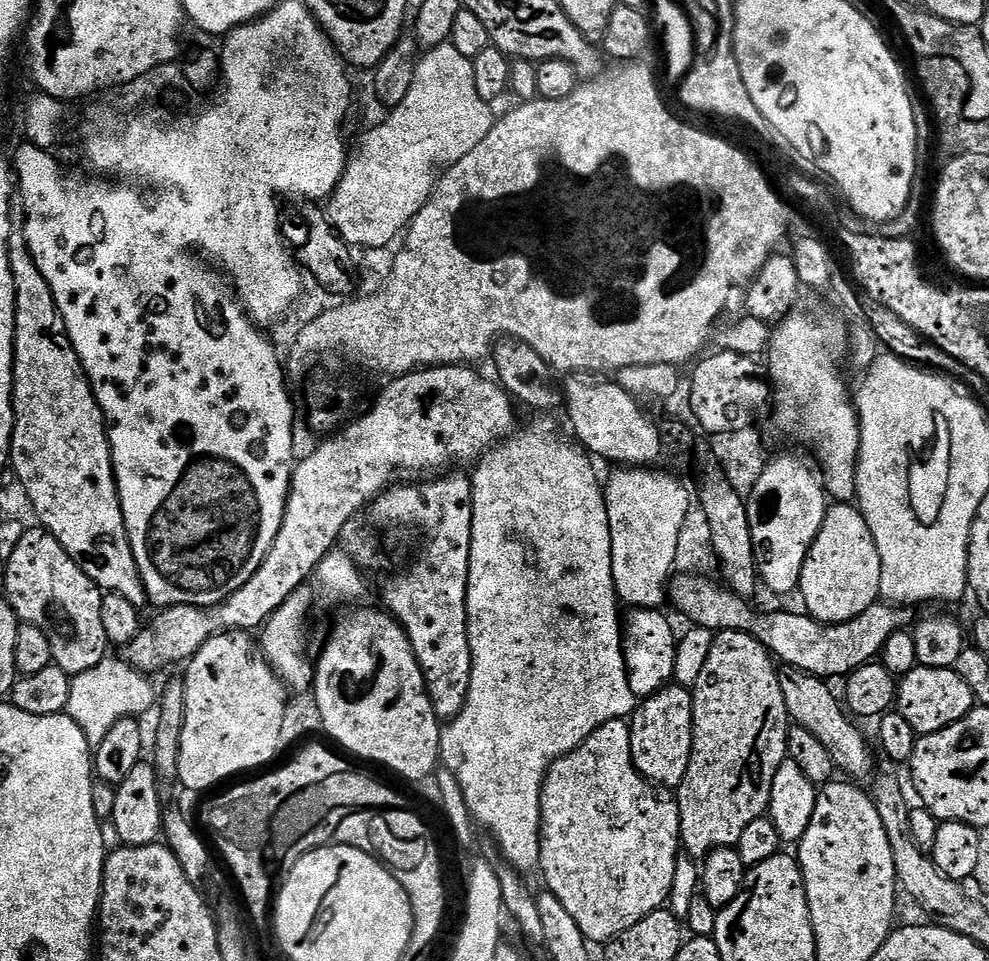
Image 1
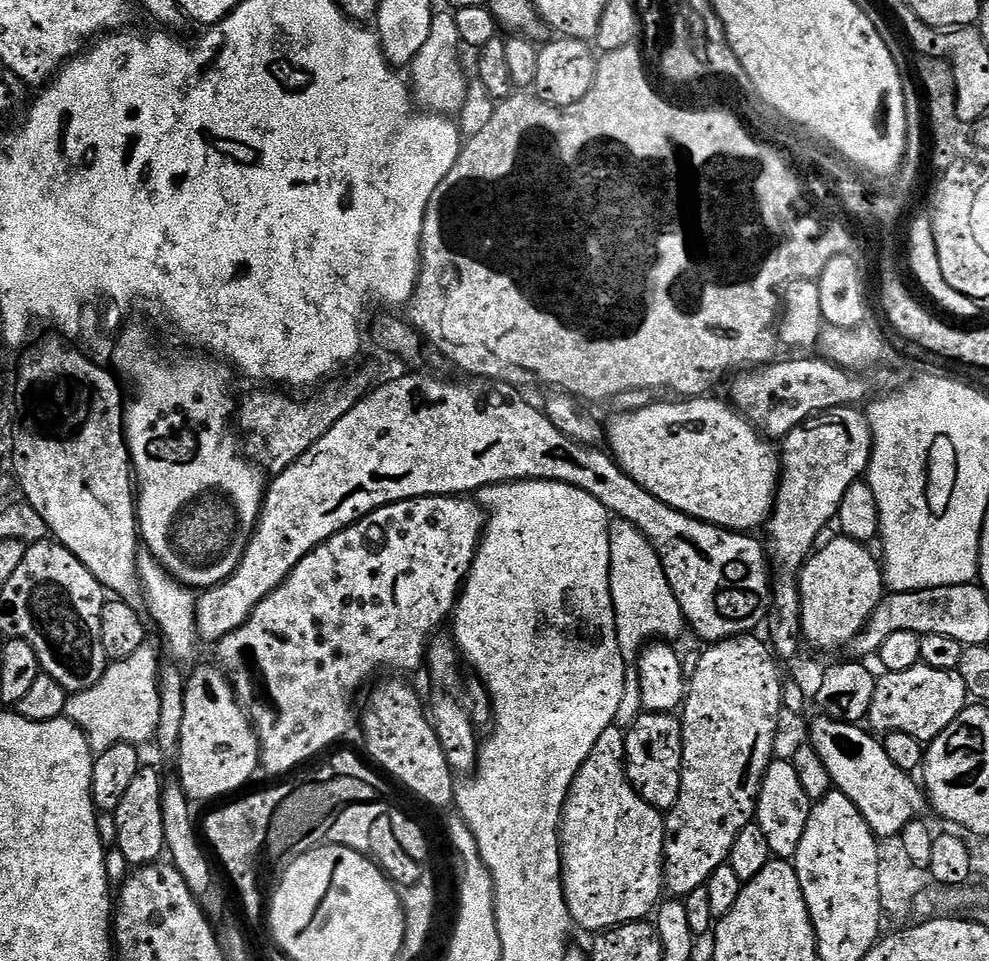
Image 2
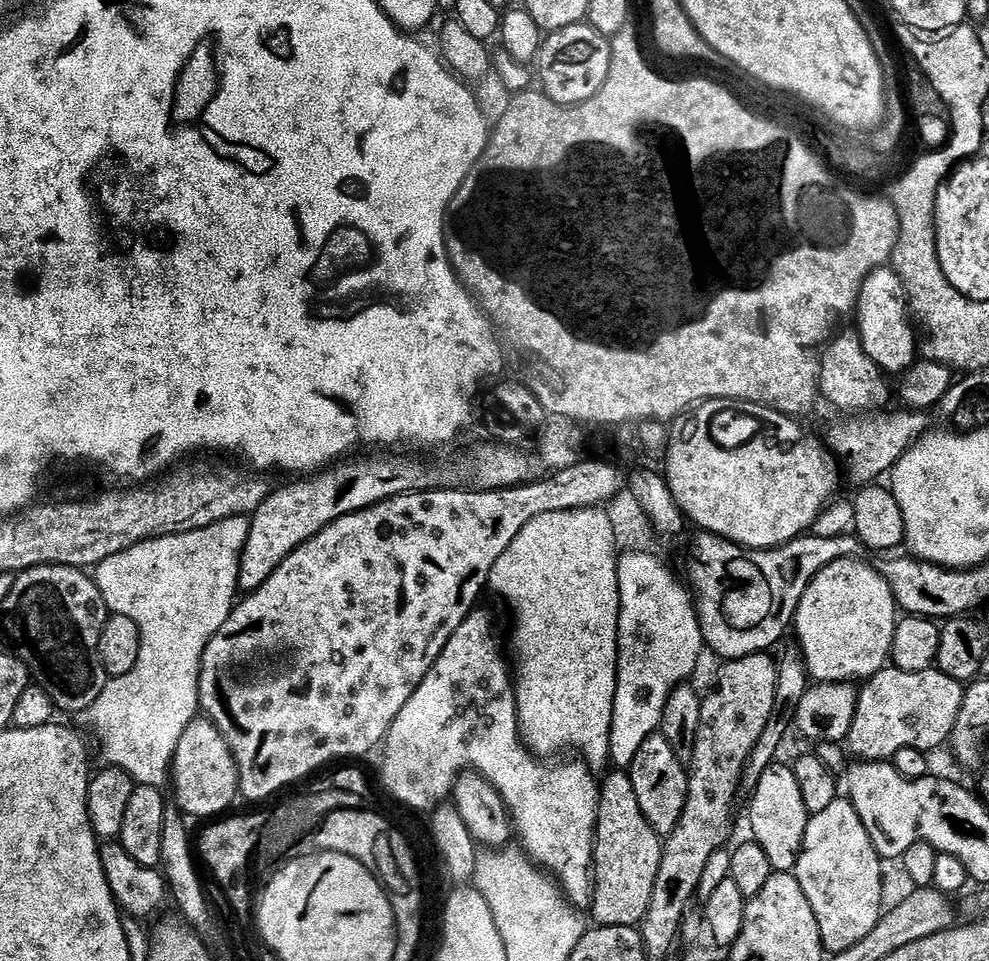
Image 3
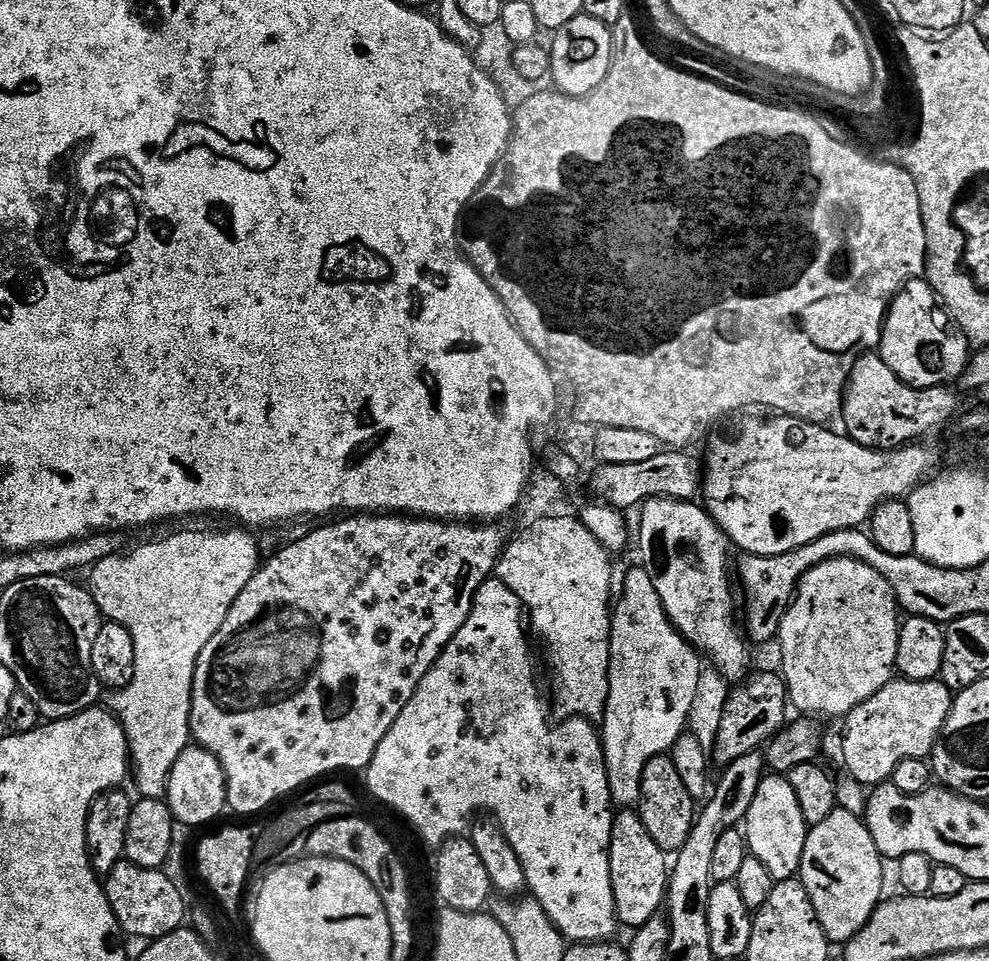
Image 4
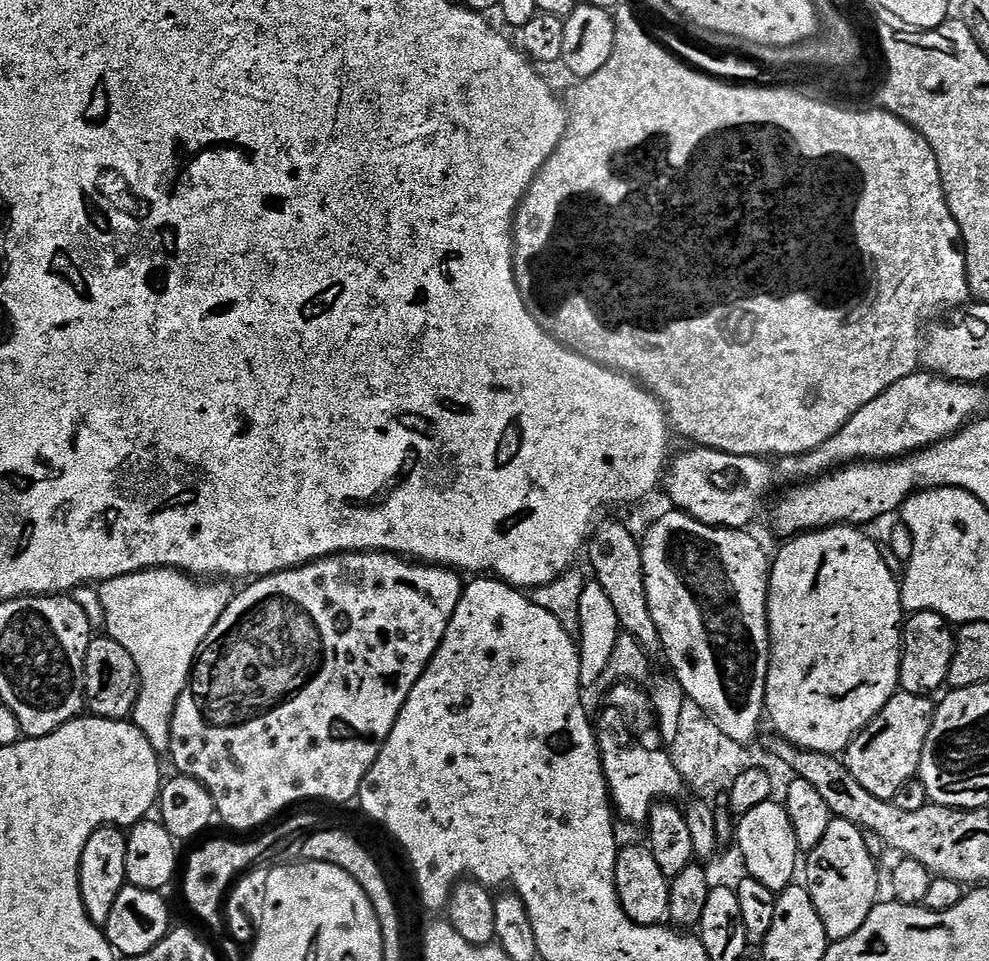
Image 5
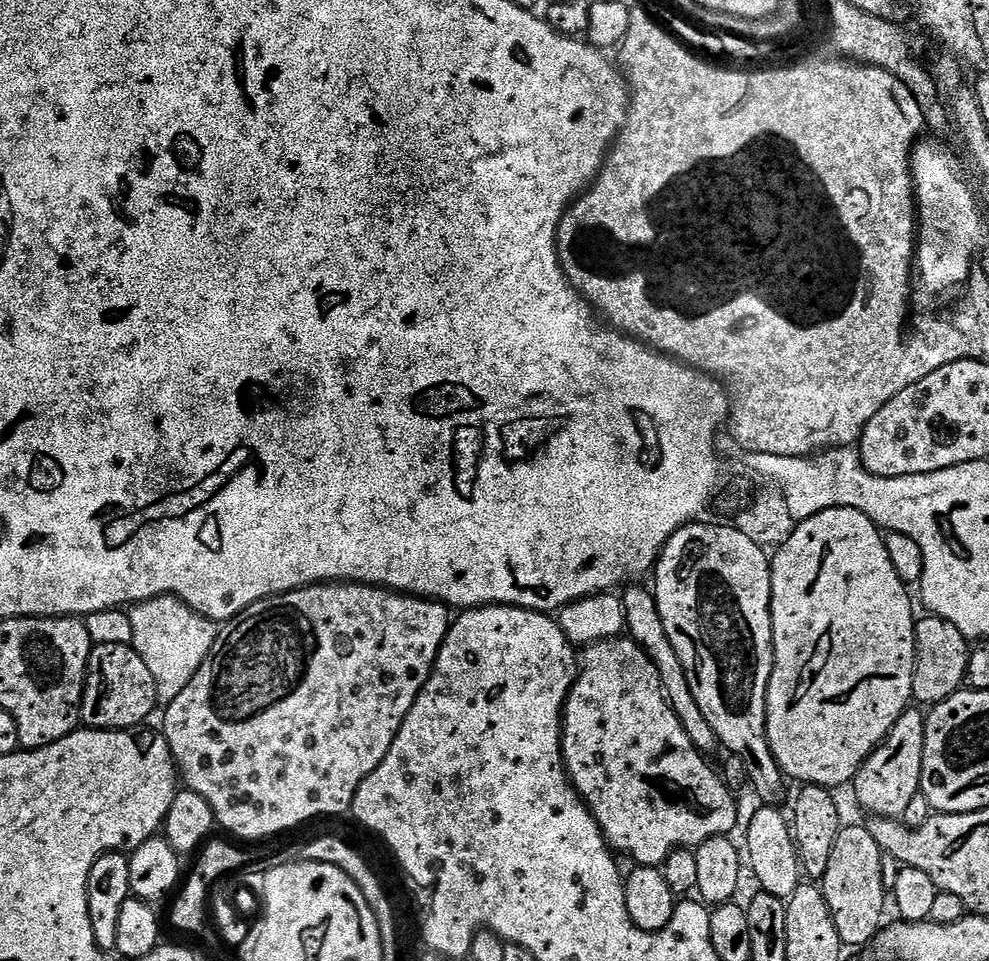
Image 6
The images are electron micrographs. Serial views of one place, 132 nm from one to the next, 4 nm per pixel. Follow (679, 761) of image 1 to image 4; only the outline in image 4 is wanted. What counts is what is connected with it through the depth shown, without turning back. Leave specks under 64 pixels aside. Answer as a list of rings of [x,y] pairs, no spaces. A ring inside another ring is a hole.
[[[671,755],[654,756],[646,763],[642,772],[638,811],[646,826],[646,834],[654,838],[654,842],[665,854],[678,853],[682,846],[686,846],[686,838],[690,838],[690,830],[696,825],[698,804],[682,783],[678,766],[674,766]]]

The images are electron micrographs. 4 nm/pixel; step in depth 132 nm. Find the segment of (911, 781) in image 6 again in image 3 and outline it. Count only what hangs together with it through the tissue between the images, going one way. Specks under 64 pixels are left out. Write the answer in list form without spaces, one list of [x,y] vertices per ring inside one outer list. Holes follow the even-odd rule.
[[[885,666],[867,677],[859,689],[857,712],[850,726],[846,747],[857,761],[891,761],[898,750],[917,748],[931,753],[939,744],[949,743],[960,707],[965,685],[933,666],[926,670],[907,672]]]

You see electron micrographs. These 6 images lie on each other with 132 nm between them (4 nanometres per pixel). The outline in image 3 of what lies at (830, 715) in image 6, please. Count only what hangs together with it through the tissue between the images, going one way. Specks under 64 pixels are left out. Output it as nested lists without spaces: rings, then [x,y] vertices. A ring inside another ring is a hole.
[[[860,558],[839,560],[826,566],[810,582],[806,594],[802,594],[794,621],[795,639],[804,654],[809,677],[816,682],[838,683],[860,682],[873,676],[889,663],[897,619],[894,594],[877,569],[875,572],[870,565],[863,564]]]

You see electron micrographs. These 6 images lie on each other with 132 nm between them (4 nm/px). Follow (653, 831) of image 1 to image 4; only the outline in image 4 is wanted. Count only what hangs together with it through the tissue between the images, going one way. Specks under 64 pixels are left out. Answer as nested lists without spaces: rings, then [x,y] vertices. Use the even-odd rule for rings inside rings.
[[[620,810],[612,821],[612,845],[610,846],[610,874],[616,903],[616,919],[628,930],[641,928],[650,918],[661,911],[668,891],[670,864],[665,852],[657,846],[654,838],[646,834],[639,811]]]

